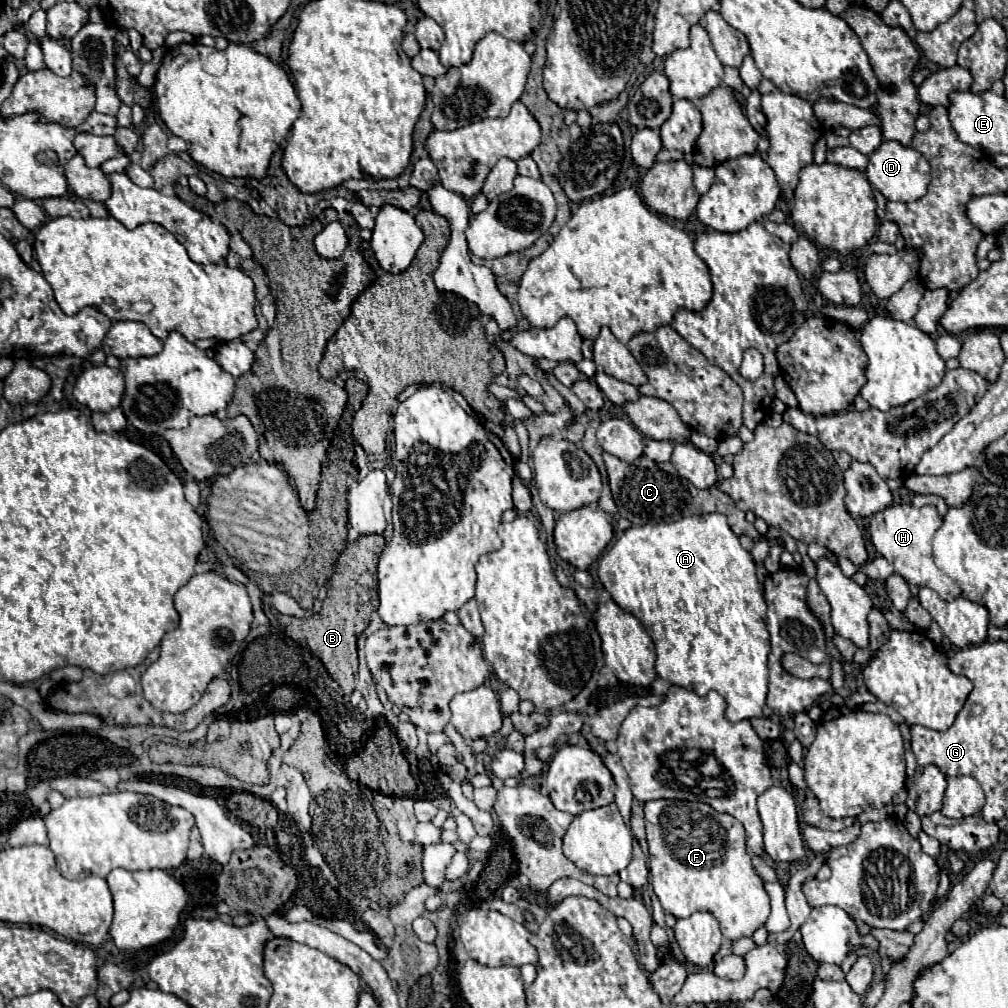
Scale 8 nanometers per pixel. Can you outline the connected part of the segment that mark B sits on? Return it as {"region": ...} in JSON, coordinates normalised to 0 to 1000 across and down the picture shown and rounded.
{"region":[[[360,531],[354,537],[346,539],[334,555],[324,594],[314,608],[316,616],[305,616],[307,622],[303,624],[303,636],[307,644],[320,656],[326,670],[342,688],[350,686],[350,676],[354,670],[354,632],[364,624],[368,608],[376,602],[374,574],[370,568],[374,566],[376,549],[380,543],[382,534],[378,531]]]}

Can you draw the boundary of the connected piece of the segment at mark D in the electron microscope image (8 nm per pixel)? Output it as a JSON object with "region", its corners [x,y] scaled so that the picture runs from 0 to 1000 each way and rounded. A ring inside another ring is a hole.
{"region":[[[876,140],[874,146],[862,156],[860,178],[868,184],[880,199],[910,199],[920,191],[924,182],[924,166],[920,158],[906,146],[896,146],[888,140]]]}

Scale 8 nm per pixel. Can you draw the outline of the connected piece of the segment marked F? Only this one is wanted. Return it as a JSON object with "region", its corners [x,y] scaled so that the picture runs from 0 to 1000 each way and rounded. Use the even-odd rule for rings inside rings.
{"region":[[[652,793],[640,797],[640,814],[648,882],[662,906],[674,912],[684,910],[689,904],[701,904],[715,916],[717,930],[725,934],[745,930],[761,914],[765,904],[763,886],[757,880],[757,872],[749,864],[747,850],[741,846],[739,822],[729,811],[711,807],[707,801],[695,795],[684,795],[684,799],[678,799],[674,793]]]}

